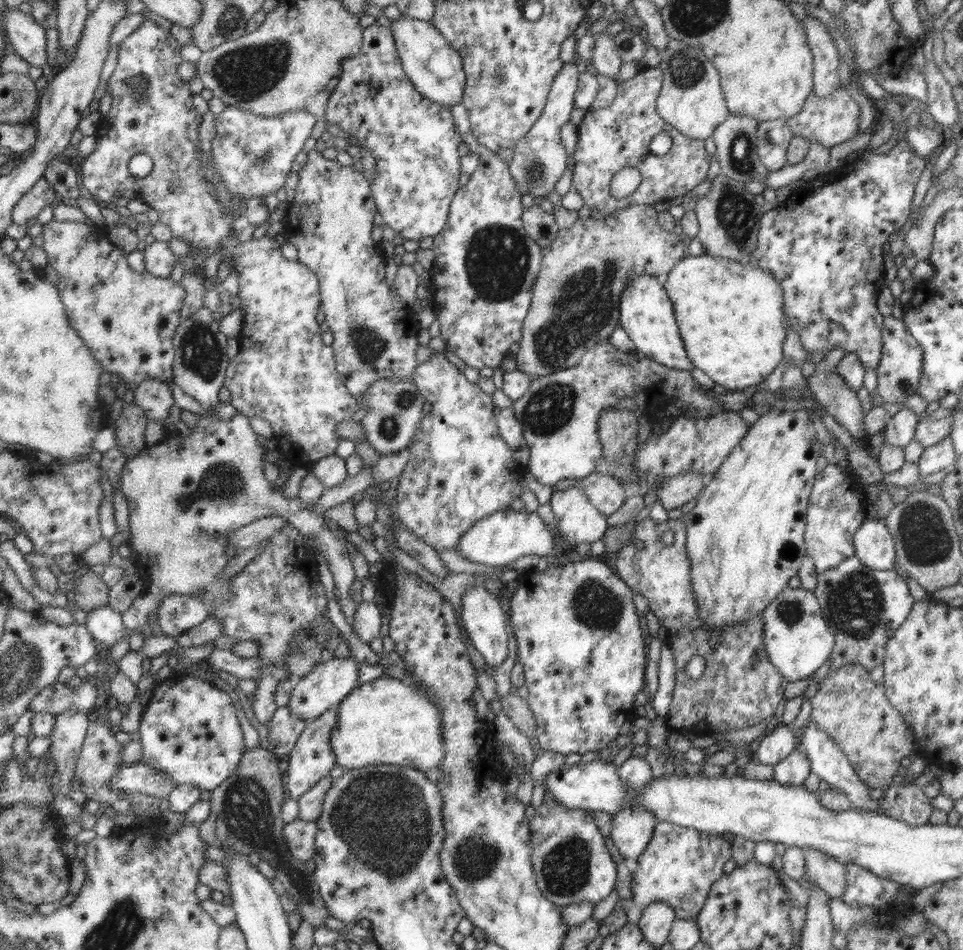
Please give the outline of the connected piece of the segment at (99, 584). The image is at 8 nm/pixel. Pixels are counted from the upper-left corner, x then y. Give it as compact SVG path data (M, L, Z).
M91 570L87 574L74 575L75 601L83 611L92 611L107 605L109 588L104 583L101 575Z

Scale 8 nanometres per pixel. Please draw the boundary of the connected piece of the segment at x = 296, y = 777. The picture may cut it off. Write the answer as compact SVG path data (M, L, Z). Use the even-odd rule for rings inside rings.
M338 708L324 712L307 723L294 748L289 752L288 774L286 774L286 792L290 799L299 799L312 788L323 776L329 775L336 766L336 757L332 750L331 730L338 724Z

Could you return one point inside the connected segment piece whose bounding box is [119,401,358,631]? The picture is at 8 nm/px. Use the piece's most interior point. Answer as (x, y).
(185, 497)

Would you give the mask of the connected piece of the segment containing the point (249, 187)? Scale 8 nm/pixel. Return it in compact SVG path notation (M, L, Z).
M226 107L215 118L216 138L212 140L212 162L221 177L221 184L226 186L227 192L241 196L245 202L251 197L275 194L285 186L286 176L292 168L292 163L296 162L297 154L304 150L305 142L312 136L312 129L317 122L318 119L314 115L302 110L270 118L254 115L236 107Z

